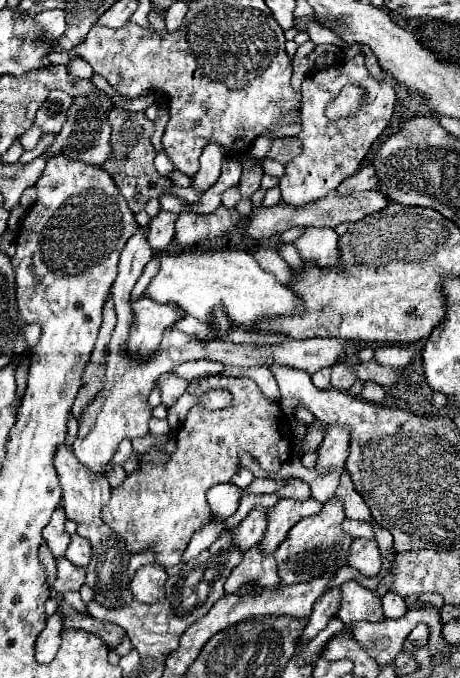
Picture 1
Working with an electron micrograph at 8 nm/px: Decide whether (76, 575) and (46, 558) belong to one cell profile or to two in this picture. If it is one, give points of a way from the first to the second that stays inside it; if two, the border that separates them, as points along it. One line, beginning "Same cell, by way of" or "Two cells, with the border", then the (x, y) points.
Two cells, with the border (57, 559), (57, 578), (53, 583), (53, 587), (54, 590), (57, 590), (61, 595)

